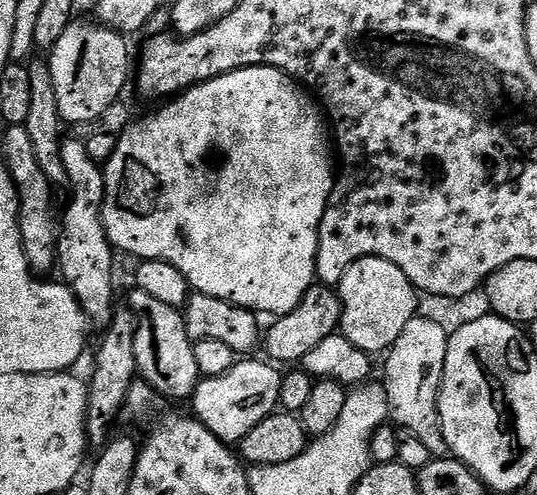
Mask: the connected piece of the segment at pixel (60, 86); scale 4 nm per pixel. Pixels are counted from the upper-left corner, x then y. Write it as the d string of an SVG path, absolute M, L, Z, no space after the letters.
M74 18L54 48L49 49L48 52L52 86L56 86L56 106L60 106L62 119L70 126L101 121L101 116L117 102L118 95L126 88L126 83L129 80L131 83L132 80L132 60L130 64L127 37L114 28L107 28L104 24L90 20Z

